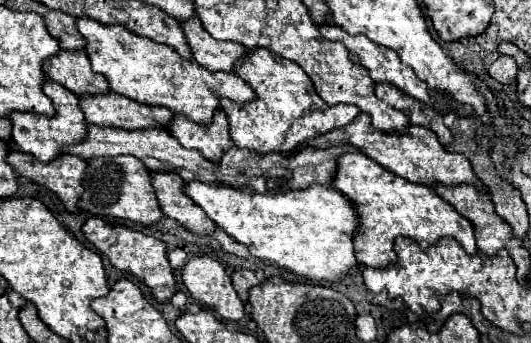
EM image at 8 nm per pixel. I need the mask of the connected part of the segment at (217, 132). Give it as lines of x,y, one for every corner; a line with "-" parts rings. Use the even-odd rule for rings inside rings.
222,110
214,112
210,126
196,124
182,114
174,114
168,124
168,134
174,136
184,148
194,148
202,152
208,160
216,162
228,148
234,146
228,132
228,118

